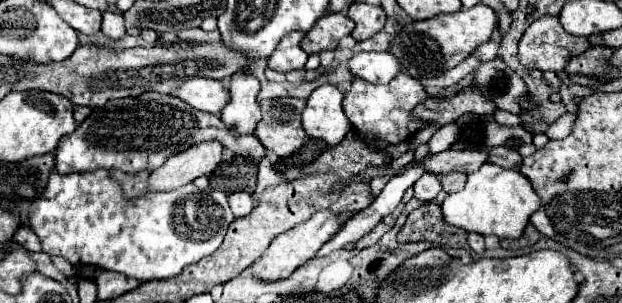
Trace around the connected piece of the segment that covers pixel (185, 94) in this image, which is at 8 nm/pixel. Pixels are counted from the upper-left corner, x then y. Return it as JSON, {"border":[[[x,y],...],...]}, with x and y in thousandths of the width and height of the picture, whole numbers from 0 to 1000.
{"border":[[[320,251],[294,271],[294,284],[278,310],[294,337],[304,337],[310,356],[342,376],[352,376],[355,356],[371,330],[368,297],[362,297],[355,264],[320,257]]]}

